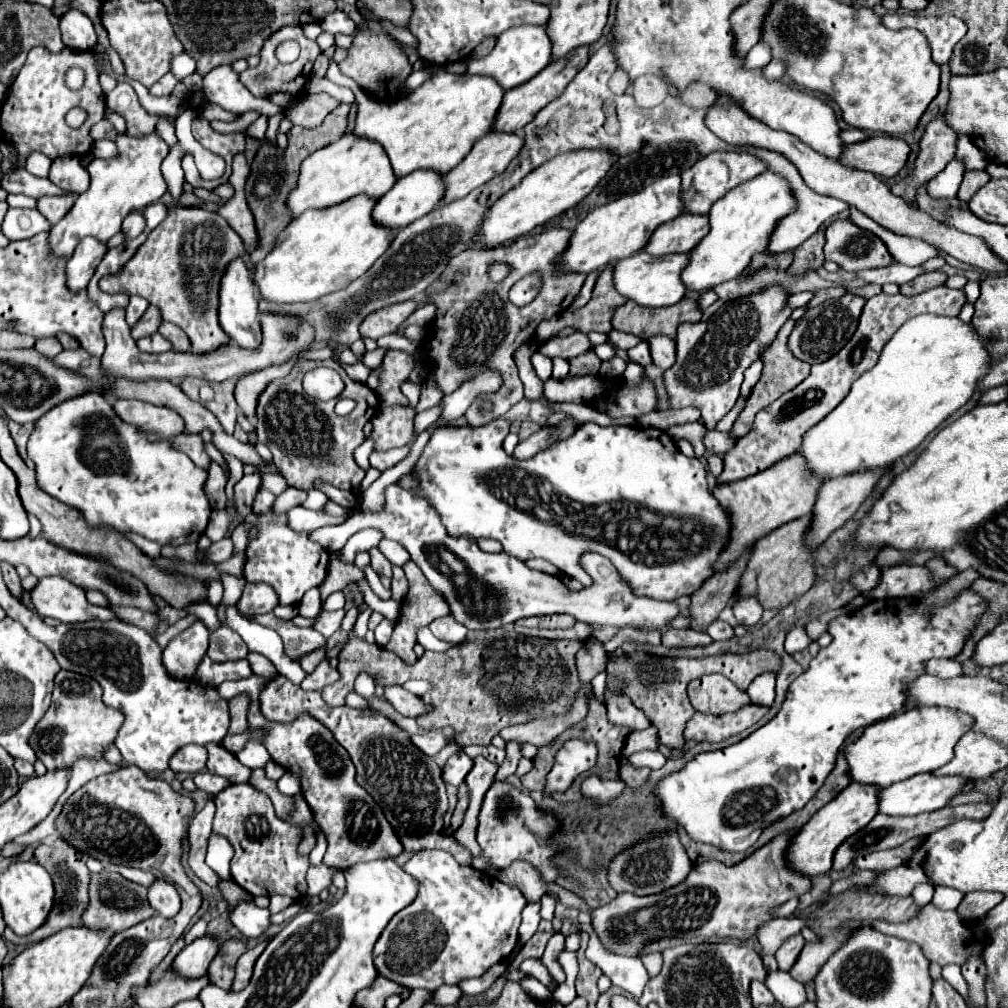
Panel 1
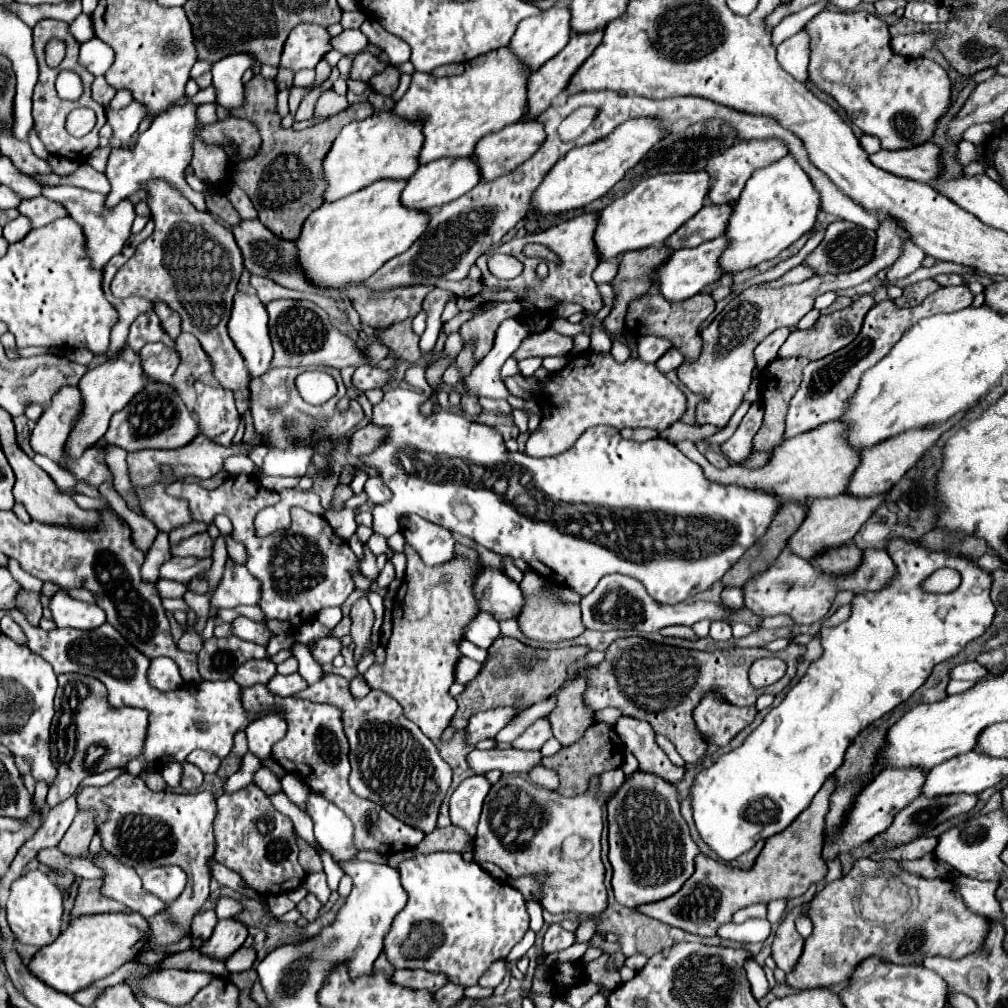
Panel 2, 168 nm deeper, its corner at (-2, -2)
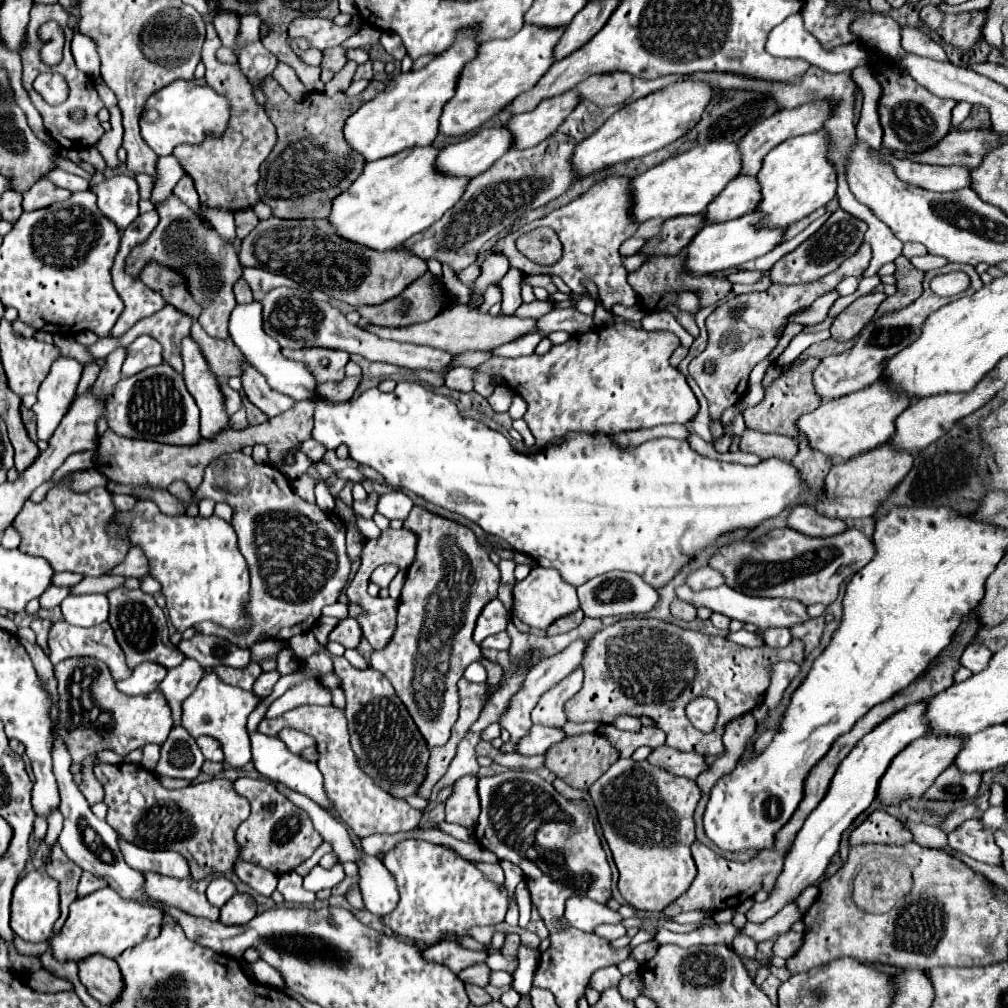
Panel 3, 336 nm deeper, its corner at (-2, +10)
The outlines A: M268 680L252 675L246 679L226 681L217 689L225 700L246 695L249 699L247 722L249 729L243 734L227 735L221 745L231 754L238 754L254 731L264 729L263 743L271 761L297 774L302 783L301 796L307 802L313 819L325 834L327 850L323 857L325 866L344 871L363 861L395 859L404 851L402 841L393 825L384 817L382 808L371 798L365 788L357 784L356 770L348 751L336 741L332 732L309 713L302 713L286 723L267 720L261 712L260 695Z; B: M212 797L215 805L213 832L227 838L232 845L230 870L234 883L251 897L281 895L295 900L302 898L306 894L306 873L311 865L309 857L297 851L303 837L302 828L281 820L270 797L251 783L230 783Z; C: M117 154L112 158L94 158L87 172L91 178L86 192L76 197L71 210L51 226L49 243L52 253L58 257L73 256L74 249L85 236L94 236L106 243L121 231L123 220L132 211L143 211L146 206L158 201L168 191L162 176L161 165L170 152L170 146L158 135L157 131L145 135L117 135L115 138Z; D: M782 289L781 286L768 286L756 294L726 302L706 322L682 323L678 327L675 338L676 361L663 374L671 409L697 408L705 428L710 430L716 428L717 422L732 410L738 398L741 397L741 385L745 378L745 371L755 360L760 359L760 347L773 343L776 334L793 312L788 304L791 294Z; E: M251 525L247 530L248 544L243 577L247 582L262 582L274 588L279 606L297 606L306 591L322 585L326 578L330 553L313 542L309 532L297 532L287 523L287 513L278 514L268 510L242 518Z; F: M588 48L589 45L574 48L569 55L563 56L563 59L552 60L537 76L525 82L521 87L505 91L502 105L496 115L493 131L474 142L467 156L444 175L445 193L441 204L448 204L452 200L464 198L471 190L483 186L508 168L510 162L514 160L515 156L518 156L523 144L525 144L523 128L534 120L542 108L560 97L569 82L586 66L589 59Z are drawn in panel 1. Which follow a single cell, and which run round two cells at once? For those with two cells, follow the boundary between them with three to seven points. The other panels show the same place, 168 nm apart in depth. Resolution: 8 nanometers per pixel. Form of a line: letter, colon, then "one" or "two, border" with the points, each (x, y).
A: one
B: one
C: one
D: one
E: one
F: two, border (493, 131), (511, 131), (522, 134)

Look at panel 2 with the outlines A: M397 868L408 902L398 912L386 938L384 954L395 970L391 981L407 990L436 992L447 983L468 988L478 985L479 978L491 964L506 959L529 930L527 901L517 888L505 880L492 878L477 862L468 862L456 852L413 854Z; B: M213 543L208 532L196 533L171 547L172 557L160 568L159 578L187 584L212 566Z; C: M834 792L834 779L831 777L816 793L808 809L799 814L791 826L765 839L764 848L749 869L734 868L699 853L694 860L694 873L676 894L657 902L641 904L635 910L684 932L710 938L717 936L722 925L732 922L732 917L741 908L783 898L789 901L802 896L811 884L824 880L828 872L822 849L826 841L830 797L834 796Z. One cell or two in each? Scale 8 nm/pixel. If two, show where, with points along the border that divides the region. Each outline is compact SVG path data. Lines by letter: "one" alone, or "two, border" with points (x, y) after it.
A: two, border (395, 969), (418, 968), (426, 972), (439, 973), (447, 982)
B: two, border (173, 557), (192, 556), (210, 557)
C: one

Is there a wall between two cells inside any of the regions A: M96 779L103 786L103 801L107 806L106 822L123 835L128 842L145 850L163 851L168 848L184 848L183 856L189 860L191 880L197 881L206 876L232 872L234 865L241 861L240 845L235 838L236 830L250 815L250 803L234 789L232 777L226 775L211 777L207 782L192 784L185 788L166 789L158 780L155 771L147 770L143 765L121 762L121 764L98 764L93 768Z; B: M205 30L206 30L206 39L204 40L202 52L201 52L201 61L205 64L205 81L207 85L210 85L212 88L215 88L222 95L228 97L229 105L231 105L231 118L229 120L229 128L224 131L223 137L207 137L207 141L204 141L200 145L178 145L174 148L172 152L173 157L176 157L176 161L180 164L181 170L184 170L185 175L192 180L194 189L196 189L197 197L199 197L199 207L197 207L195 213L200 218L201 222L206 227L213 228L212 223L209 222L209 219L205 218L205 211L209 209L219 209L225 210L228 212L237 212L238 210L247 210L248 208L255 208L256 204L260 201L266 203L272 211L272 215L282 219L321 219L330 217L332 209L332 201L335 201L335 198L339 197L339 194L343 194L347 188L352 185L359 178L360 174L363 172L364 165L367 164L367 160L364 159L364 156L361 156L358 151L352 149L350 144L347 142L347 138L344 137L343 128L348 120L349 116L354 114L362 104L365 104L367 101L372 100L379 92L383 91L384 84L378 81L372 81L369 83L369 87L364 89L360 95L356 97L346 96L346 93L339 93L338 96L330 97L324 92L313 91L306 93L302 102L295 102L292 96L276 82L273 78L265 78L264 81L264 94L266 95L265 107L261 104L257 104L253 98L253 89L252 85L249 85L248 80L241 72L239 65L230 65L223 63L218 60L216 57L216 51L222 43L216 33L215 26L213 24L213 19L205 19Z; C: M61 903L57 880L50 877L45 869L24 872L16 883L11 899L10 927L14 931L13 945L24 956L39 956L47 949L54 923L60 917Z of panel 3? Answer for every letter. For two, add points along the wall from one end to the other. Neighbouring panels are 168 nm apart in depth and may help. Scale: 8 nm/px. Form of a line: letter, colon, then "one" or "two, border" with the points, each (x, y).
A: one
B: two, border (265, 107), (267, 116), (275, 128), (276, 142), (258, 169), (256, 190), (261, 200)
C: two, border (15, 935), (30, 942), (46, 942)

